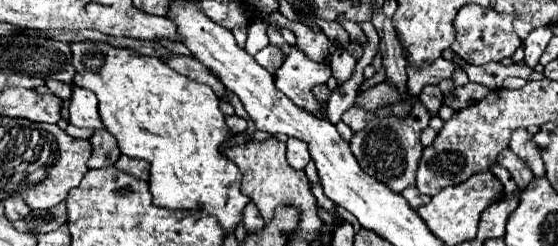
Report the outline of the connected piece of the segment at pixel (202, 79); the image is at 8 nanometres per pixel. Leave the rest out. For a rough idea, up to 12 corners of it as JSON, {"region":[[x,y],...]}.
{"region":[[172,55],[162,59],[176,73],[206,83],[220,99],[226,87],[194,57]]}

